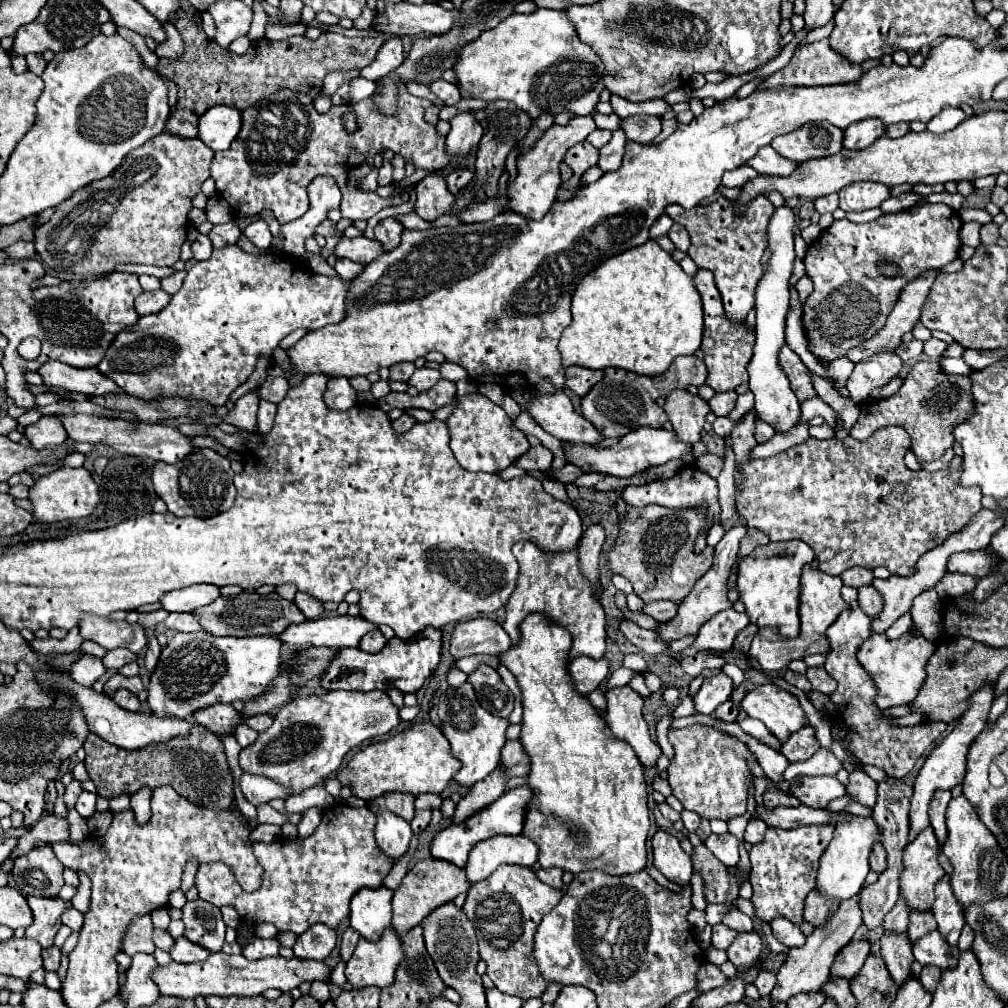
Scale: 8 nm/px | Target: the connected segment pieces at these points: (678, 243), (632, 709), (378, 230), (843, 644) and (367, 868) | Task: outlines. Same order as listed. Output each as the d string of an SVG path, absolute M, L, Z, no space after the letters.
M673 225L671 227L671 231L669 231L669 235L667 235L671 241L673 241L673 245L679 249L679 251L683 251L683 253L687 253L687 249L689 249L689 235L687 235L687 231L685 231L685 227L683 225Z
M629 685L607 691L605 721L617 739L627 741L643 767L653 767L661 757L661 747L651 741L647 721L643 719L643 699Z
M387 217L377 223L375 227L375 237L385 245L385 249L395 249L397 243L401 241L401 233L405 231L403 223L397 217Z
M855 603L851 605L851 609L847 609L847 611L841 613L841 617L833 623L833 627L827 629L829 653L827 653L827 661L825 661L825 671L837 681L835 693L829 695L831 703L835 705L835 709L831 711L831 729L837 729L841 733L841 743L851 751L851 755L859 763L863 763L863 765L875 765L875 767L883 769L889 777L903 779L915 767L917 759L925 753L925 749L931 743L935 743L935 739L939 739L939 735L947 729L947 723L943 723L943 721L927 721L927 723L919 723L919 725L913 725L913 727L897 727L897 725L893 725L893 717L885 715L875 705L873 699L877 695L877 685L875 685L873 677L869 677L869 673L865 673L865 669L861 669L861 663L857 661L857 649L871 635L873 635L873 631L871 631L871 619Z
M337 803L323 811L323 819L313 835L293 841L257 841L253 845L255 857L263 867L263 881L257 891L243 891L235 877L229 875L225 863L201 865L195 887L203 901L215 907L235 907L247 925L267 921L279 931L293 931L295 935L305 933L315 923L325 923L335 929L349 915L351 897L361 887L381 887L385 875L393 867L381 857L381 849L377 849L375 825L376 817L368 807L355 809Z

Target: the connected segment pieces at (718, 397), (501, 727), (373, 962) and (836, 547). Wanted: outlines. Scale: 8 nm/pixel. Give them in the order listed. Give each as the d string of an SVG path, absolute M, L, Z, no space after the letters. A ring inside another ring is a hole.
M725 391L725 393L715 393L715 397L709 401L709 405L711 405L715 415L727 415L733 411L735 401L737 401L737 393Z
M469 683L457 687L457 689L447 689L441 695L439 701L439 719L441 719L441 729L443 735L449 739L451 743L451 751L453 755L461 761L461 769L455 775L455 781L459 787L473 787L477 781L485 779L491 771L495 771L501 763L501 749L505 747L505 731L509 727L507 719L501 719L497 715L491 715L489 711L485 711L477 697L475 691Z
M389 927L379 941L371 943L359 939L353 957L347 961L347 981L355 987L387 987L393 983L393 973L405 957L401 949L401 937Z
M883 427L879 429L877 433L873 433L869 439L865 441L857 441L853 439L851 435L847 435L845 439L827 439L827 441L819 441L819 439L813 439L809 437L805 443L799 443L799 445L793 445L789 447L787 451L781 451L769 459L753 459L751 463L745 465L743 469L743 485L741 485L741 491L737 493L737 509L741 513L741 517L747 521L747 527L755 527L755 529L761 529L771 541L789 541L789 539L801 539L805 541L817 561L819 561L819 569L827 575L841 575L845 569L851 569L851 567L865 567L865 569L875 569L875 567L885 567L889 573L897 573L897 575L909 575L913 573L913 567L917 563L917 559L927 553L929 549L937 547L939 543L943 543L951 533L959 531L979 509L981 509L981 493L979 489L963 489L959 487L957 483L957 475L953 475L951 471L943 469L943 471L935 471L935 473L929 473L929 471L911 471L907 465L905 465L905 453L911 449L911 439L909 439L909 433L905 433L905 429L901 427Z

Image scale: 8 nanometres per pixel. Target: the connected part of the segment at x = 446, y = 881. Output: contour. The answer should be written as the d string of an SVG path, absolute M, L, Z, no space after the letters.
M433 857L417 861L413 869L407 871L407 875L403 877L401 885L395 889L393 895L393 929L401 935L403 931L413 929L415 925L419 925L429 911L437 909L437 905L445 905L449 901L453 901L457 895L467 893L471 887L467 873L463 869L457 869L457 865L449 865L449 861L437 861Z

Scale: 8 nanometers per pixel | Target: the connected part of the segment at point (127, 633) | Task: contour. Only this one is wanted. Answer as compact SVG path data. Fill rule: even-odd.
M83 615L79 621L81 637L99 643L105 649L117 649L125 647L131 649L131 653L139 655L145 651L147 637L145 631L139 627L139 623L129 625L127 621L111 621L107 617L91 617Z

